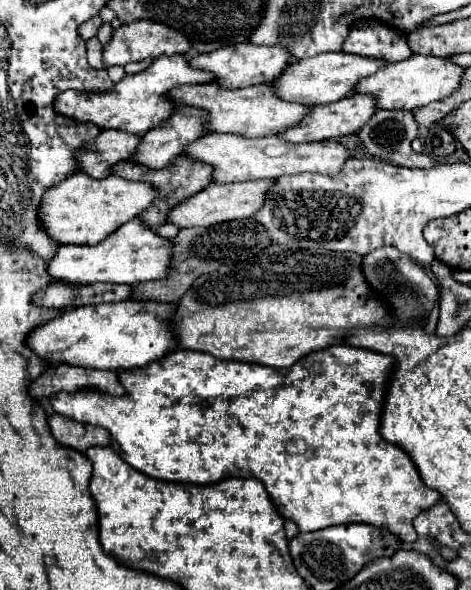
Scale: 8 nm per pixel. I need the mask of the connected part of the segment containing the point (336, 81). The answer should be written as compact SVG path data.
M329 52L329 54L317 54L307 60L293 62L287 66L283 72L283 78L275 82L277 94L283 100L289 102L299 102L307 106L317 106L317 104L331 104L337 100L343 100L351 94L357 92L357 84L375 74L379 68L383 68L387 60L383 58L367 58L367 56L357 56L357 54L347 54L347 52Z

